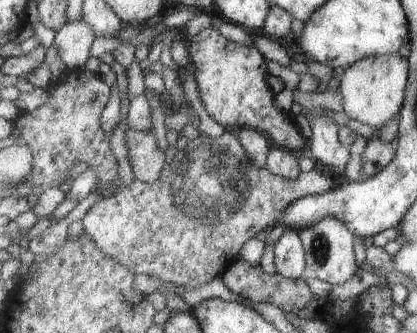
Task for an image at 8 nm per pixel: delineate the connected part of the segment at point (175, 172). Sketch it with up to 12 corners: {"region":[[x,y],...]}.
{"region":[[201,134],[85,214],[135,275],[224,275],[291,203],[340,184]]}

